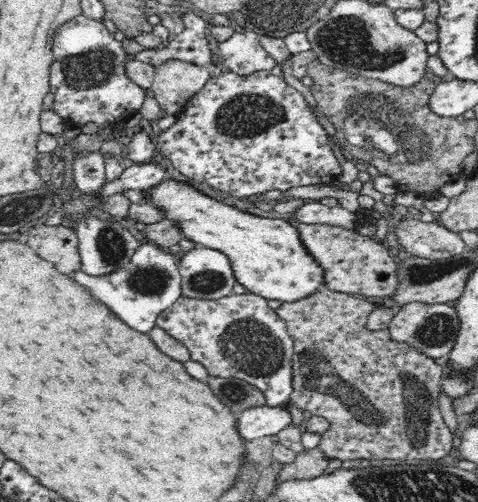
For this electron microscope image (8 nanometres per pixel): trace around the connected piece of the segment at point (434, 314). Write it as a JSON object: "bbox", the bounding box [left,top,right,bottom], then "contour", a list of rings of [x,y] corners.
{"bbox":[387,302,459,359],"contour":[[[410,302],[410,304],[404,304],[396,314],[393,314],[387,331],[390,333],[392,342],[404,343],[408,347],[412,347],[416,353],[435,359],[452,353],[457,335],[459,334],[459,326],[459,316],[452,304]]]}

